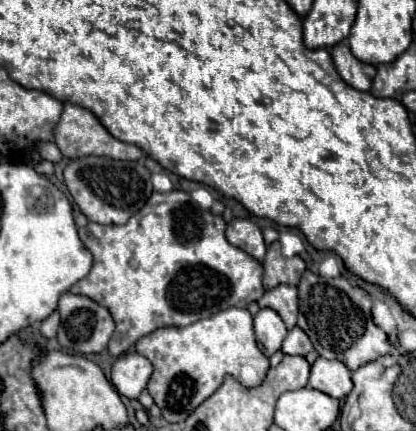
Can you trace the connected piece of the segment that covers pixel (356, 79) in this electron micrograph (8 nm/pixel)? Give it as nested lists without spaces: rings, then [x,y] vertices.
[[[341,42],[337,46],[333,46],[331,56],[333,56],[333,62],[335,62],[335,68],[337,68],[339,76],[349,86],[353,86],[357,90],[369,90],[371,88],[371,82],[375,78],[375,66],[357,60],[351,54],[349,46],[341,44]]]

